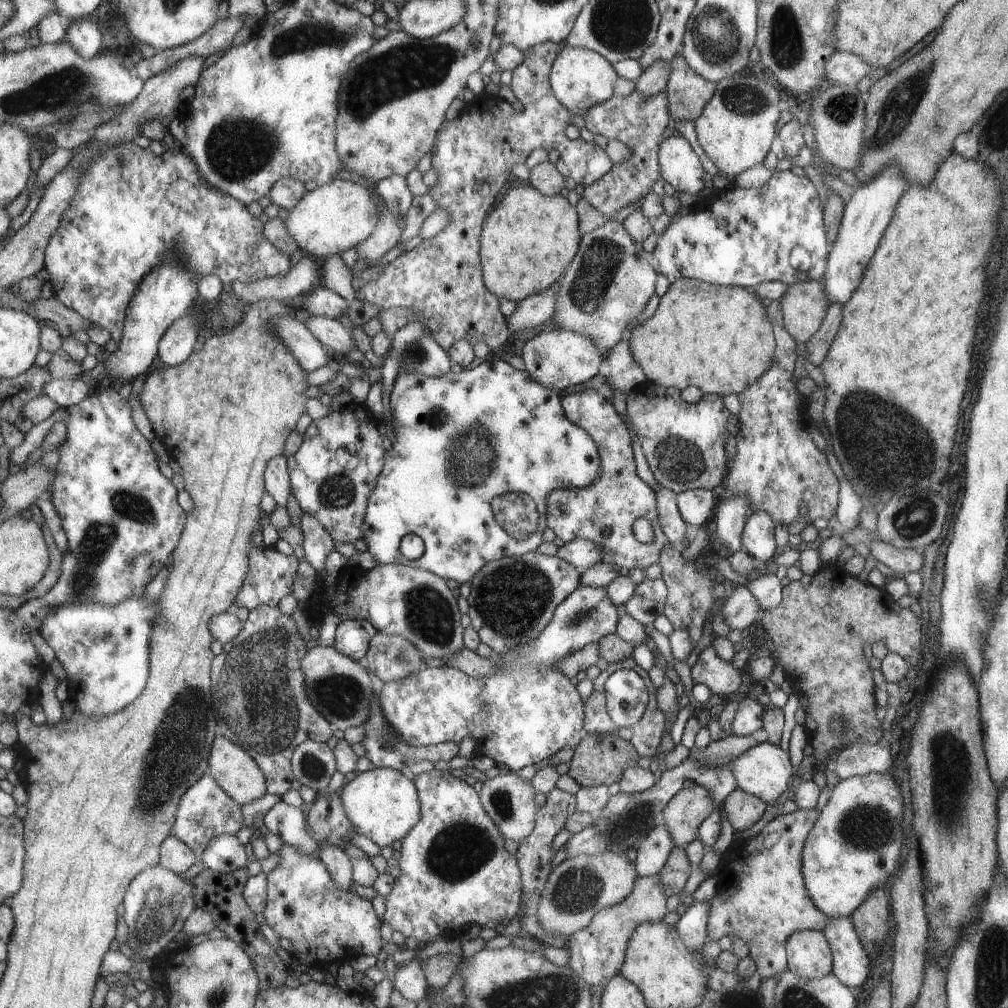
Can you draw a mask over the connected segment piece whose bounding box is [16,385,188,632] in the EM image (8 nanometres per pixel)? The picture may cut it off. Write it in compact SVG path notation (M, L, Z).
M112 385L108 390L102 390L101 393L95 394L86 398L85 402L68 408L68 436L61 446L61 461L57 466L57 478L56 484L54 484L54 502L58 506L58 510L62 512L62 516L68 516L64 520L64 526L66 526L66 532L70 536L70 550L72 554L76 556L80 562L80 568L72 568L74 570L74 578L60 578L60 582L40 600L30 600L16 609L18 618L24 618L26 624L30 624L32 629L37 629L39 632L42 629L42 622L46 621L46 614L50 614L52 608L58 608L58 606L64 606L64 604L71 604L72 602L104 602L104 604L112 604L117 606L120 602L125 602L126 598L133 595L143 595L145 588L156 577L156 574L169 562L169 559L173 556L174 548L178 546L180 538L176 538L176 532L174 530L182 530L184 524L188 521L188 514L180 508L178 504L178 498L176 498L176 488L174 484L160 472L158 468L158 460L156 460L156 454L150 446L150 442L141 434L141 432L134 426L134 420L132 420L132 412L130 412L130 404L126 402L126 398L120 394L120 387Z

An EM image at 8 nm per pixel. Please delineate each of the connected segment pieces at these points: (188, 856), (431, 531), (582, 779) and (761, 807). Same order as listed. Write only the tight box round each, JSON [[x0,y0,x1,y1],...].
[[160,836,198,874],[363,356,601,586],[568,734,640,787],[722,788,766,831]]

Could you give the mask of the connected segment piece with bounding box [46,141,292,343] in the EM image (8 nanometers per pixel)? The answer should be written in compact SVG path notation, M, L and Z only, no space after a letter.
M132 141L124 142L124 144L118 144L118 146L108 148L108 150L102 150L101 157L92 162L92 166L82 174L80 180L78 194L76 194L76 197L72 200L70 208L66 210L64 220L62 220L58 232L56 232L50 240L50 246L48 246L46 252L47 270L51 275L50 282L56 289L56 297L65 306L80 312L90 324L98 324L109 330L112 338L117 343L122 343L122 340L125 338L126 318L128 317L129 305L134 294L137 293L137 287L142 283L142 278L145 278L146 274L150 273L150 270L161 265L162 258L169 258L170 254L174 254L174 250L178 250L178 252L182 254L184 262L190 264L190 268L198 274L198 278L203 278L207 275L216 275L220 281L222 281L223 290L219 298L210 301L210 304L204 308L204 320L206 320L204 327L212 332L216 332L216 335L231 330L230 328L232 328L232 326L236 326L236 324L245 317L245 311L248 305L242 302L242 299L238 298L234 292L232 292L231 286L234 282L255 282L260 278L267 278L268 276L285 277L292 269L289 262L290 256L282 253L278 250L278 247L273 245L271 240L265 238L264 224L248 212L248 208L246 208L247 205L236 198L232 198L230 194L224 193L222 190L210 186L210 184L206 184L206 182L202 180L200 168L182 152L164 151L161 156L156 156L150 148L142 149L140 146L136 146Z

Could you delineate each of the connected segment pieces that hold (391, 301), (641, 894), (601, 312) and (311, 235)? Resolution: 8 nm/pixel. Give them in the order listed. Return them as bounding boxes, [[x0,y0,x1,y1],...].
[[357,43,615,351],[564,875,666,986],[552,221,658,356],[284,179,380,258]]

